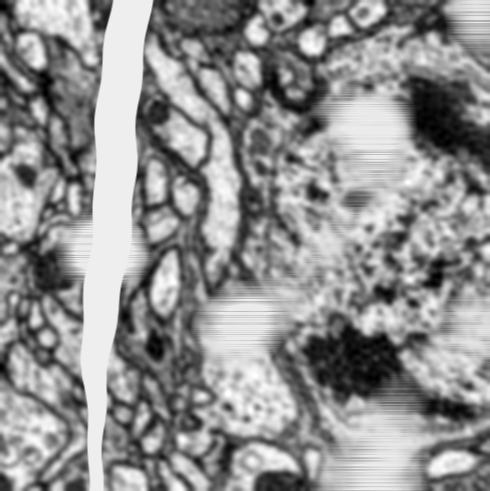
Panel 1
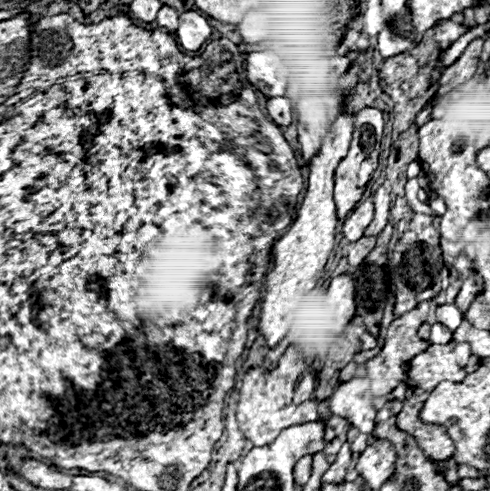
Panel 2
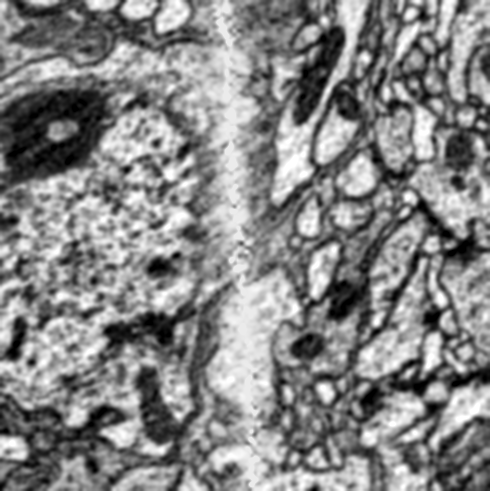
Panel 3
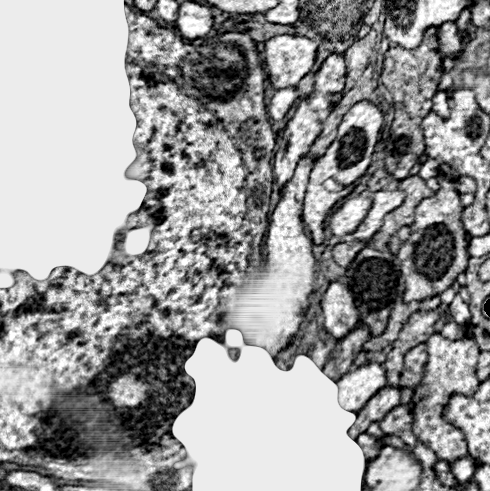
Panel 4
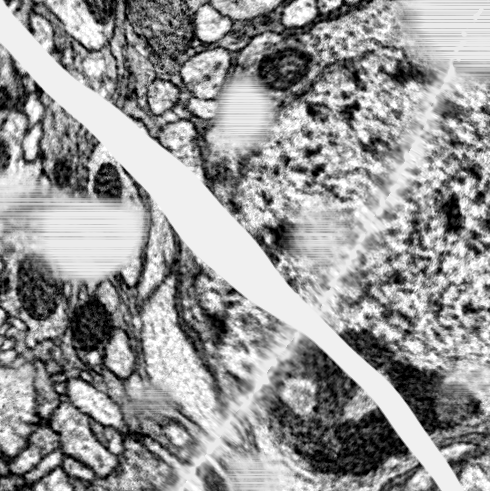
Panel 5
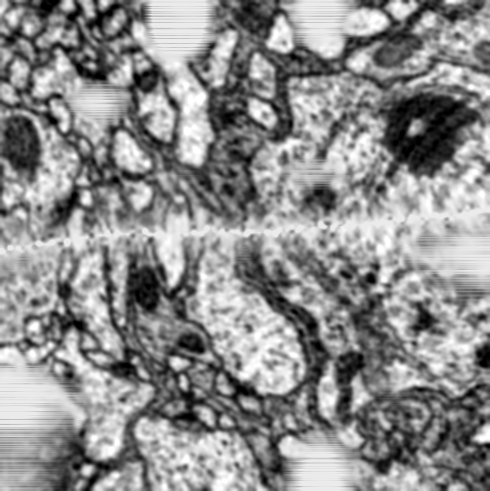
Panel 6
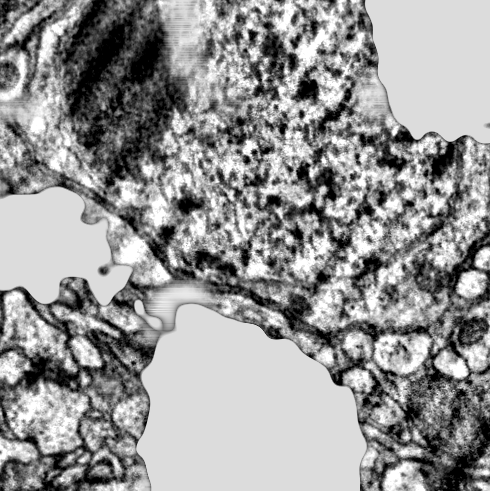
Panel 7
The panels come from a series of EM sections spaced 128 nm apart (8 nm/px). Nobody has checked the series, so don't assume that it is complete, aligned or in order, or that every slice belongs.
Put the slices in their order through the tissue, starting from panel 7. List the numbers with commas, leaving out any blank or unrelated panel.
7, 5, 4, 2, 1, 3, 6

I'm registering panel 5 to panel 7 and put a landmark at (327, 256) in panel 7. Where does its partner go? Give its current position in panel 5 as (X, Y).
(268, 156)

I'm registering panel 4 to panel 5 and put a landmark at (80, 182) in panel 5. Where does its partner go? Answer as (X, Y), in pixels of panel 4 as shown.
(384, 153)

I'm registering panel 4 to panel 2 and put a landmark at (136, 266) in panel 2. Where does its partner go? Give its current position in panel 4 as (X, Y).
(142, 265)

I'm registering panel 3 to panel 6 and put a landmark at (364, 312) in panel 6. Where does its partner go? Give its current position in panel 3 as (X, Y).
(140, 303)

